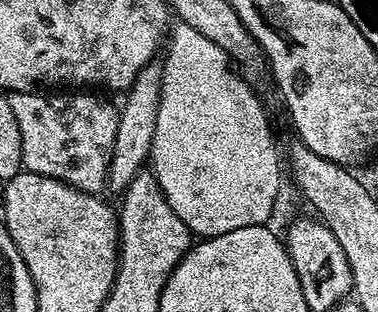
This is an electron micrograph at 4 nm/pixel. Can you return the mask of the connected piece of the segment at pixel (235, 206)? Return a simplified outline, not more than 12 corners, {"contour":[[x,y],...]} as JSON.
{"contour":[[182,22],[150,171],[196,237],[279,196],[256,89]]}

